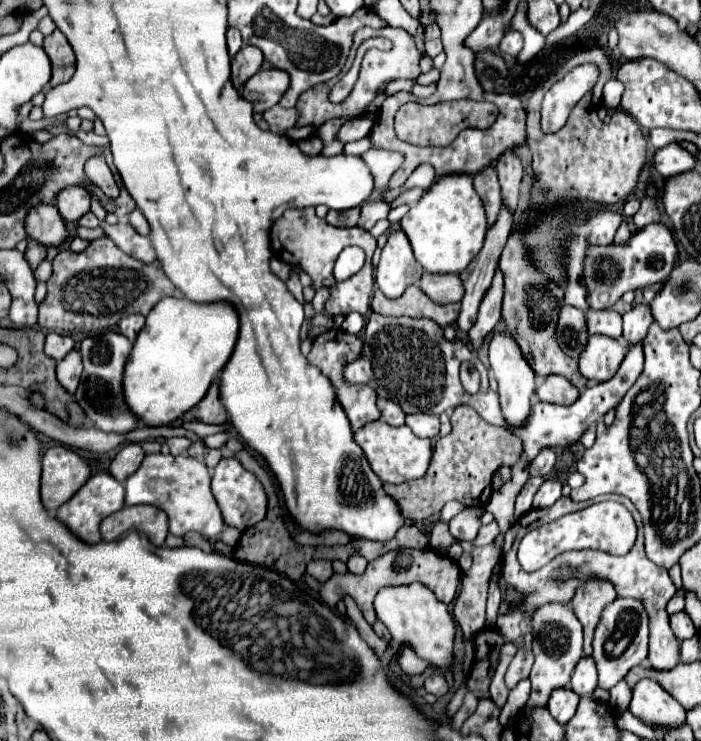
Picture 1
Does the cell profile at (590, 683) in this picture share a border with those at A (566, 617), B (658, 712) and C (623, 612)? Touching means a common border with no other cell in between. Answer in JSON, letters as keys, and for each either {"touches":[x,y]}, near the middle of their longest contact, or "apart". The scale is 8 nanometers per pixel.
{"A":{"touches":[573,671]},"B":"apart","C":{"touches":[596,669]}}

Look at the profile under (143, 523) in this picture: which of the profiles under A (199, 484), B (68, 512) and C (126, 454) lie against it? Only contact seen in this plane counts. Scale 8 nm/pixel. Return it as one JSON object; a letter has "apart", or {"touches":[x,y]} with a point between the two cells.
{"A":{"touches":[156,508]},"B":{"touches":[104,518]},"C":"apart"}

